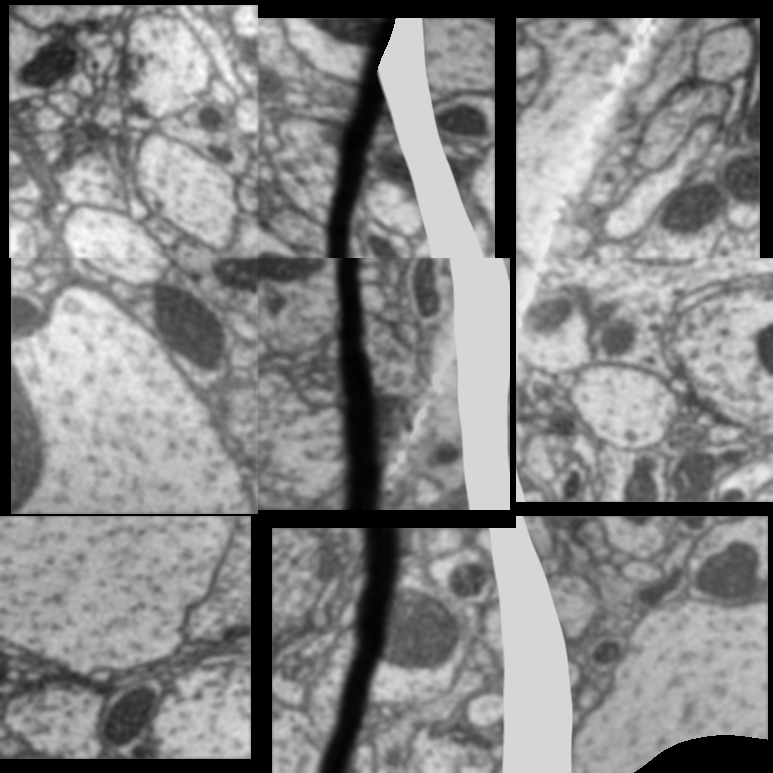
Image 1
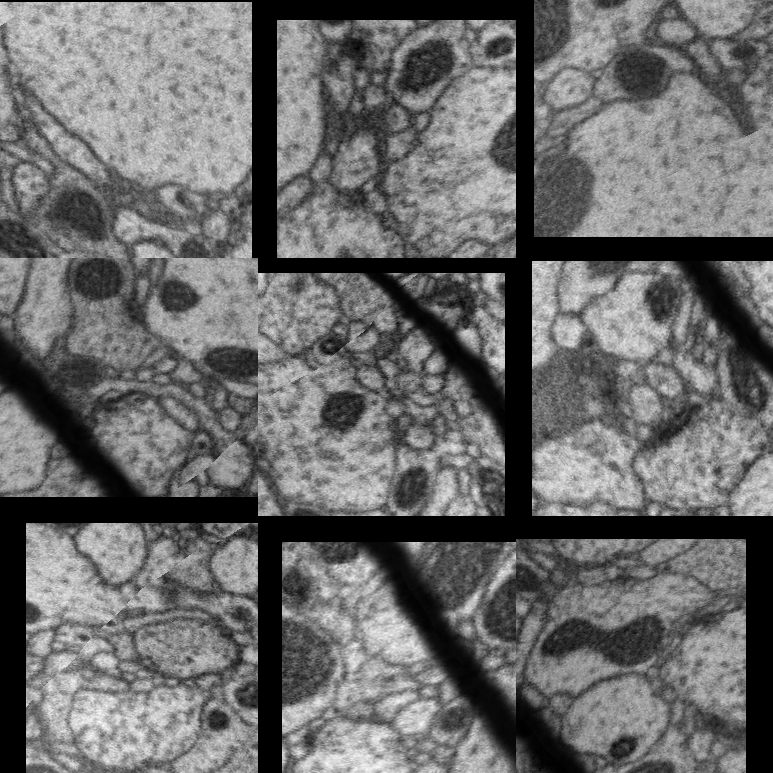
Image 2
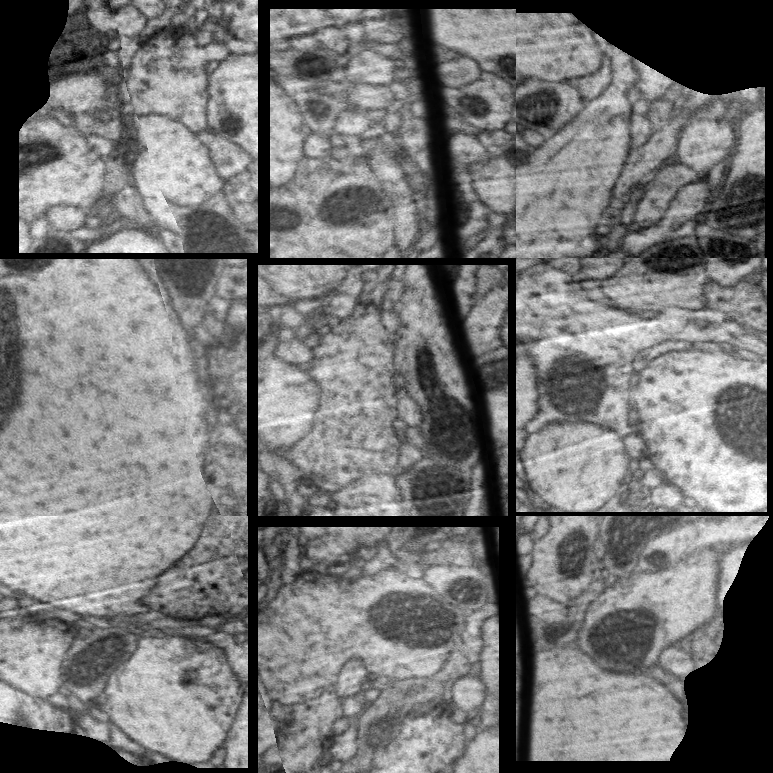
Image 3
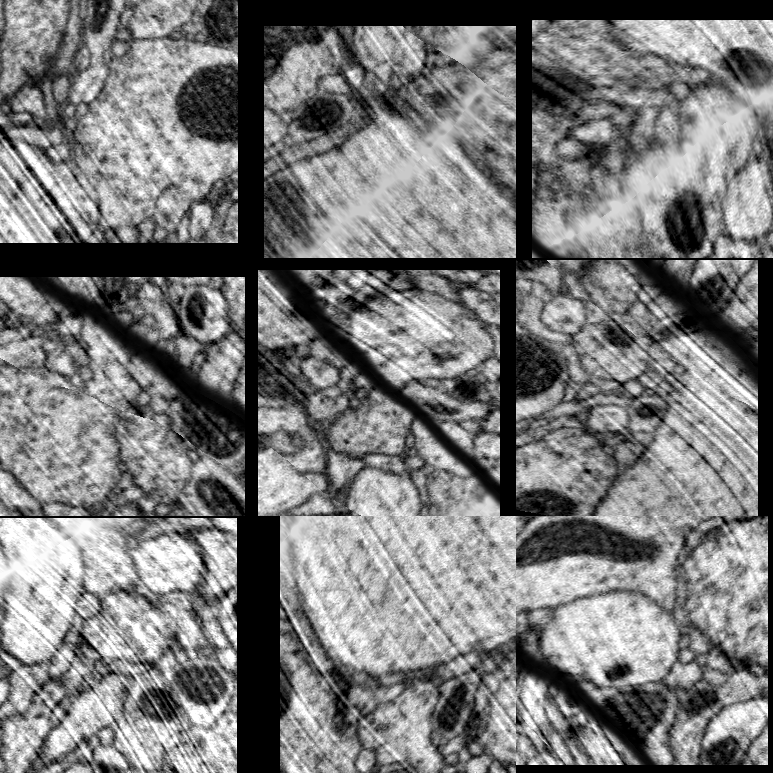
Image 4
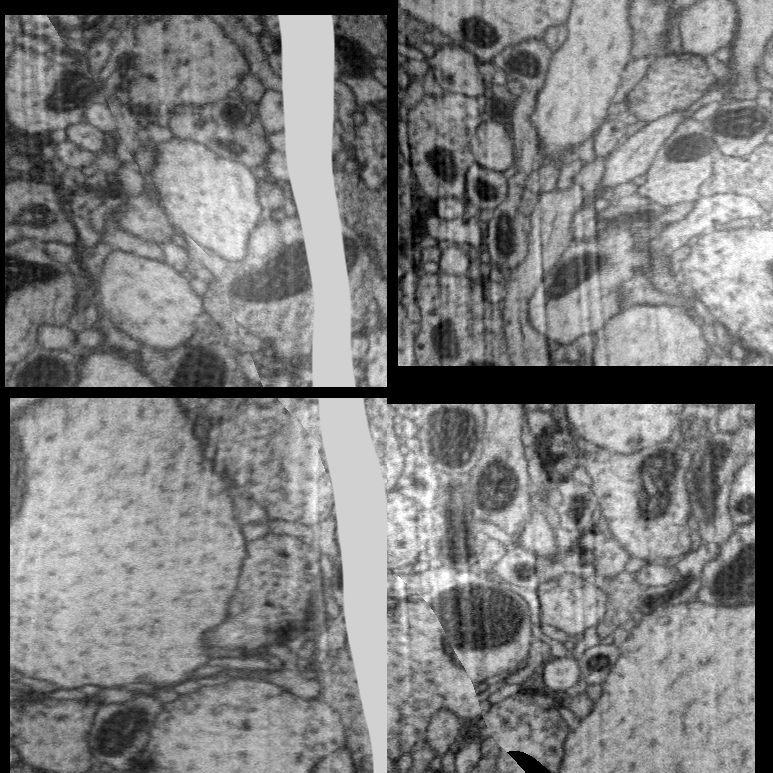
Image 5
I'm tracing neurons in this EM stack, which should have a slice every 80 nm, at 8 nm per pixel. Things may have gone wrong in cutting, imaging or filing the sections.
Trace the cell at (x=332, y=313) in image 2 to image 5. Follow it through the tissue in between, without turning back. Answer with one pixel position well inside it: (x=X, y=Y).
(x=293, y=287)

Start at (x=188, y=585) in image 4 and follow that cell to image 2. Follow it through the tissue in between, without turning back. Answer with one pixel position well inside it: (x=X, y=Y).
(x=241, y=566)

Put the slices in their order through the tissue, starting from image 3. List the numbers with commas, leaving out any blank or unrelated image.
3, 1, 5, 4, 2

